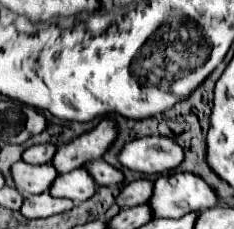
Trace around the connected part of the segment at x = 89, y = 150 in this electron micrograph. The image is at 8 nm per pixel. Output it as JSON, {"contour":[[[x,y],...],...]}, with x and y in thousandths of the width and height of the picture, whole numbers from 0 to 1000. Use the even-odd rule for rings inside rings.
{"contour":[[[440,520],[397,572],[312,607],[303,624],[261,633],[235,668],[235,686],[218,694],[218,721],[235,729],[235,747],[252,764],[269,764],[269,755],[295,755],[295,747],[363,721],[372,703],[432,694],[432,677],[483,624],[491,590],[500,590],[491,537],[466,520]]]}

